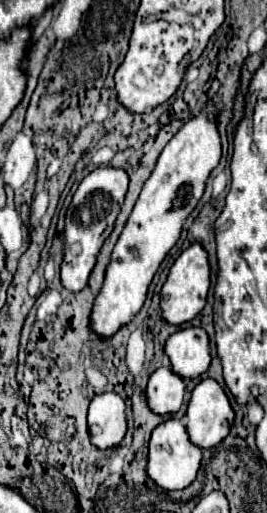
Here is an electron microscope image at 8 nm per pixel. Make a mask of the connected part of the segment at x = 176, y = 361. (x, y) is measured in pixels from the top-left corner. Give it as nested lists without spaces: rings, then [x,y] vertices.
[[[187,327],[173,333],[165,343],[171,371],[181,379],[199,377],[209,369],[209,337],[201,327]]]

